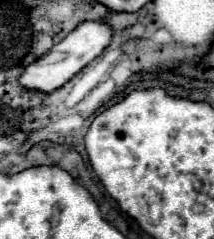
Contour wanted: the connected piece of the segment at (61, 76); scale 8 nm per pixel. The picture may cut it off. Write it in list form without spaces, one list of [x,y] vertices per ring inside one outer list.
[[[83,22],[79,24],[65,40],[61,40],[59,44],[55,44],[45,56],[37,58],[33,64],[29,64],[25,68],[25,72],[19,76],[19,84],[23,90],[27,92],[45,92],[51,94],[55,90],[59,90],[61,86],[65,86],[75,74],[79,74],[91,60],[95,60],[111,42],[111,28],[107,28],[107,24],[99,24],[99,22]]]

